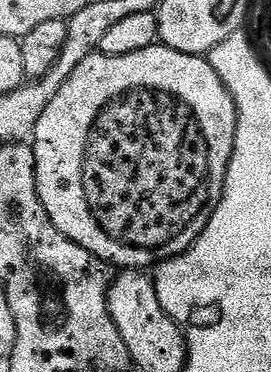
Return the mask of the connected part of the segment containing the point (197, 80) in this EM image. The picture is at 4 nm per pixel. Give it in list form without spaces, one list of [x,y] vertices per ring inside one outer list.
[[[157,44],[150,48],[142,48],[142,52],[130,52],[130,56],[110,56],[109,54],[91,54],[58,88],[54,100],[46,104],[42,116],[36,125],[34,149],[36,151],[36,187],[42,200],[42,208],[50,216],[54,228],[62,232],[74,244],[86,248],[94,256],[98,256],[109,267],[116,266],[120,270],[143,271],[144,266],[155,267],[168,258],[186,252],[202,236],[206,224],[210,224],[210,216],[218,208],[224,195],[226,174],[230,168],[230,160],[234,152],[234,140],[238,128],[238,112],[226,84],[214,72],[207,57],[198,54],[183,54],[174,48]]]

